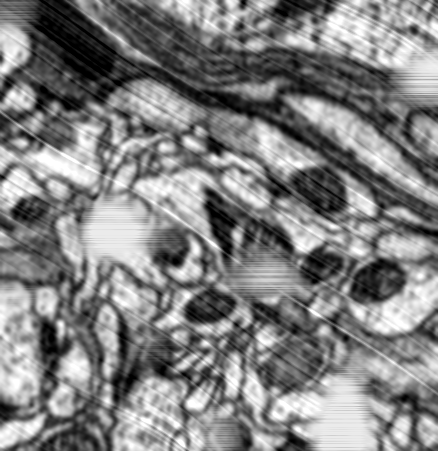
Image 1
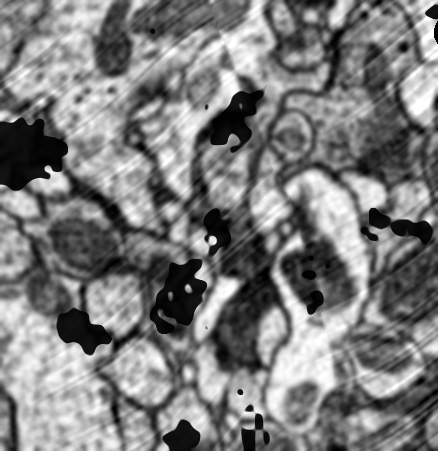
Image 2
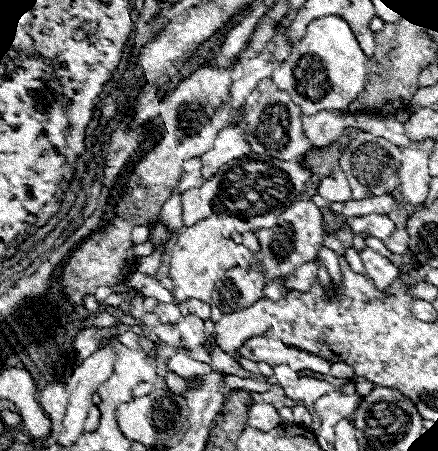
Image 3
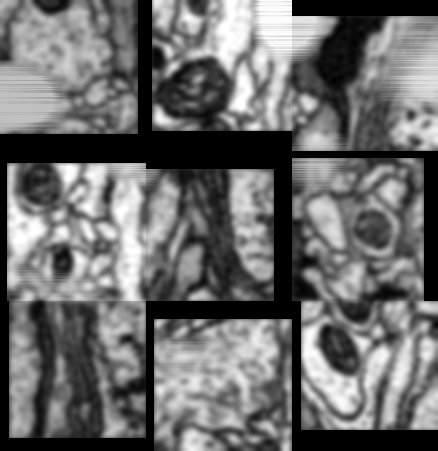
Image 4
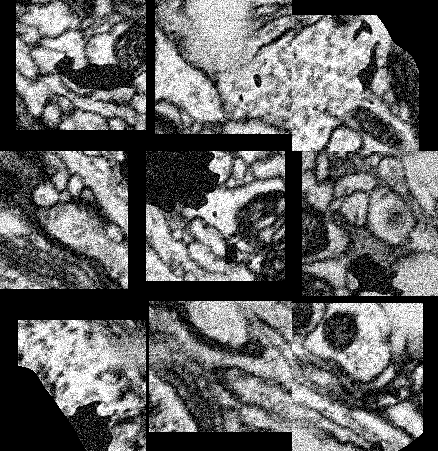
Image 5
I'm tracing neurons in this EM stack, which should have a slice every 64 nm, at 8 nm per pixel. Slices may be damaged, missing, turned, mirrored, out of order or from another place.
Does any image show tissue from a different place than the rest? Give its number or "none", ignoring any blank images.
2

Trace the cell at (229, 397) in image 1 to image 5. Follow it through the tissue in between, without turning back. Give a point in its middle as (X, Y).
(390, 171)

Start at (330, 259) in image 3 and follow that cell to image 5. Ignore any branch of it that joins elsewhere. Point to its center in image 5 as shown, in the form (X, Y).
(322, 168)

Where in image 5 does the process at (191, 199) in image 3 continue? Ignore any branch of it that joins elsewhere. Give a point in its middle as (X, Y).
(200, 253)

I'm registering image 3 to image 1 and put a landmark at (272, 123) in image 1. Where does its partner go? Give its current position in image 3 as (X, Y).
(141, 159)

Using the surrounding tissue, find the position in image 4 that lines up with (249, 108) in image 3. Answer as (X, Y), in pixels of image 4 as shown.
(379, 302)

